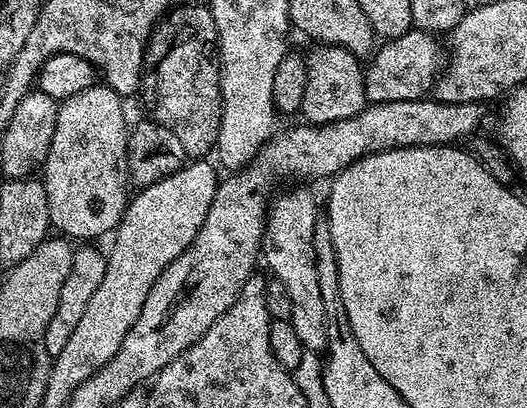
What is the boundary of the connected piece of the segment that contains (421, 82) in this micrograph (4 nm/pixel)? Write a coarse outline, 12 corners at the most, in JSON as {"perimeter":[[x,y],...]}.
{"perimeter":[[414,28],[378,45],[364,67],[366,99],[426,97],[441,46]]}

